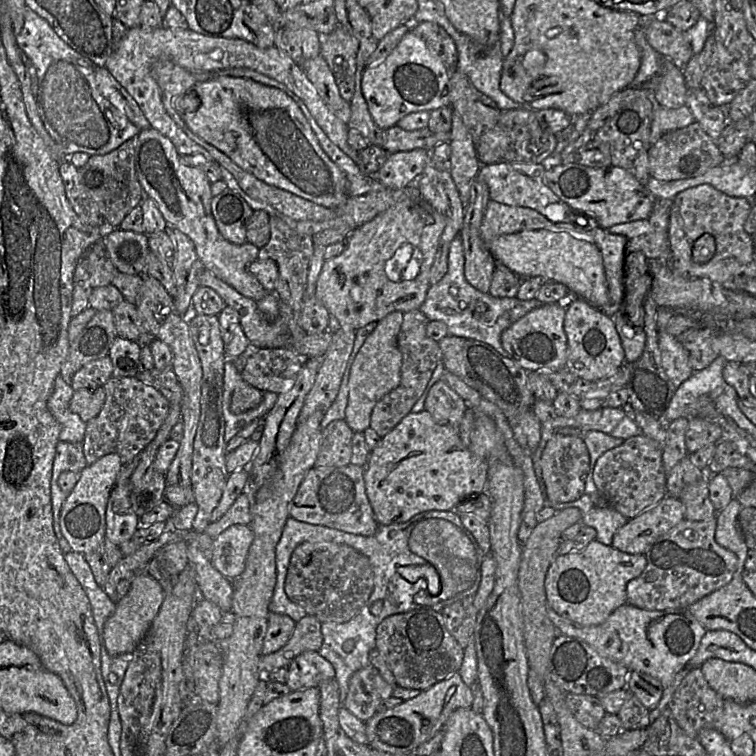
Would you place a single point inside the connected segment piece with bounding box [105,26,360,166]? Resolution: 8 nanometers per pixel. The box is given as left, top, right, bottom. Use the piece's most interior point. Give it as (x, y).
(130, 62)

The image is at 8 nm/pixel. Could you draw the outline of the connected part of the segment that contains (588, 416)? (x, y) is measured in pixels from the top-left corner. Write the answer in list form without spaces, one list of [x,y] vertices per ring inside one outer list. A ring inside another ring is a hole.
[[[602,407],[597,410],[583,410],[572,417],[557,416],[553,420],[542,423],[541,439],[535,451],[532,453],[534,472],[538,483],[544,492],[542,482],[541,456],[551,436],[562,427],[577,428],[582,432],[596,430],[610,434],[621,420],[629,416],[628,407]]]

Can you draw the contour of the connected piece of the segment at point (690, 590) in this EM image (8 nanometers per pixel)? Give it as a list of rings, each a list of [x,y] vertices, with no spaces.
[[[716,518],[704,521],[683,520],[673,529],[655,540],[644,554],[647,564],[644,571],[626,585],[627,604],[643,610],[686,611],[706,595],[727,585],[737,569],[737,556],[720,546],[715,540]]]

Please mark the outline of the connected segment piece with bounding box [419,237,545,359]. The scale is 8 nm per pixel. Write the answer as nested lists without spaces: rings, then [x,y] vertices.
[[[457,237],[449,248],[448,269],[445,276],[429,288],[425,301],[419,310],[430,321],[442,321],[447,325],[448,335],[474,339],[492,346],[499,354],[510,359],[501,344],[501,334],[513,323],[542,303],[536,299],[520,300],[515,298],[497,298],[488,292],[483,293],[468,283],[464,275],[463,242]]]

